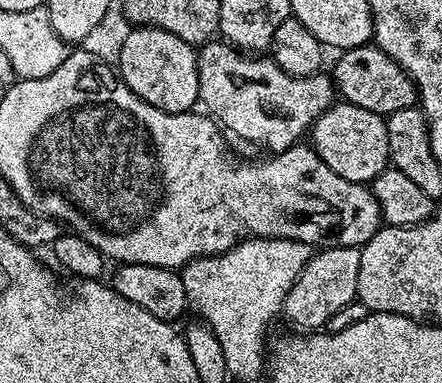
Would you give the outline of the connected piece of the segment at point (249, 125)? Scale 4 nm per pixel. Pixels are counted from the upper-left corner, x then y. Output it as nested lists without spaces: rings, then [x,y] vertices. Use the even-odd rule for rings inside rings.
[[[208,41],[199,48],[196,73],[203,110],[227,134],[229,131],[248,143],[257,143],[268,153],[297,146],[314,120],[334,102],[334,84],[327,74],[294,77],[282,73],[271,58],[241,53],[223,41]]]

